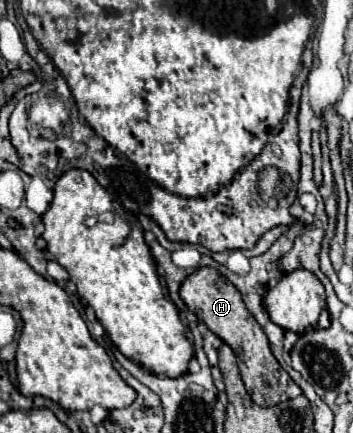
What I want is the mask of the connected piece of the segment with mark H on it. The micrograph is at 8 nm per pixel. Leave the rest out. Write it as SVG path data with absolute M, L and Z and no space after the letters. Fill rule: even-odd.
M199 267L195 273L191 273L181 285L181 299L197 315L199 321L207 323L207 327L215 335L219 335L225 343L233 347L233 351L237 353L237 363L239 363L243 383L253 403L261 407L271 407L271 405L277 405L281 401L301 395L301 387L289 377L285 369L281 369L281 365L273 357L269 339L265 337L265 331L261 329L261 325L245 307L239 289L233 283L229 283L217 269Z

